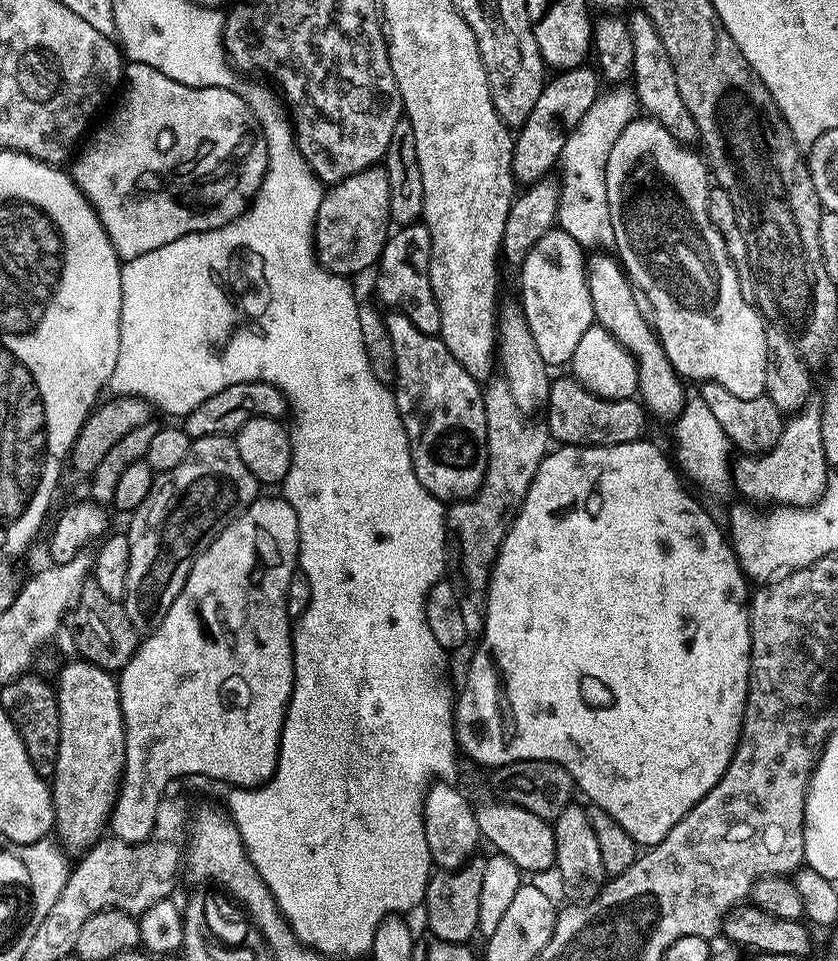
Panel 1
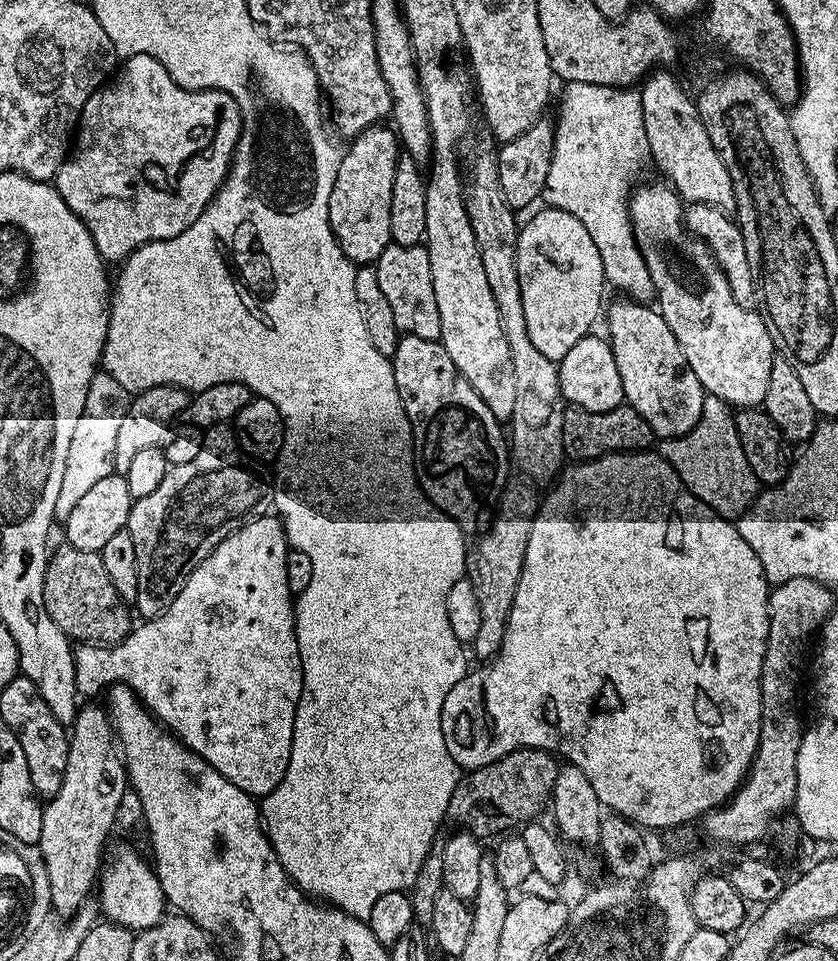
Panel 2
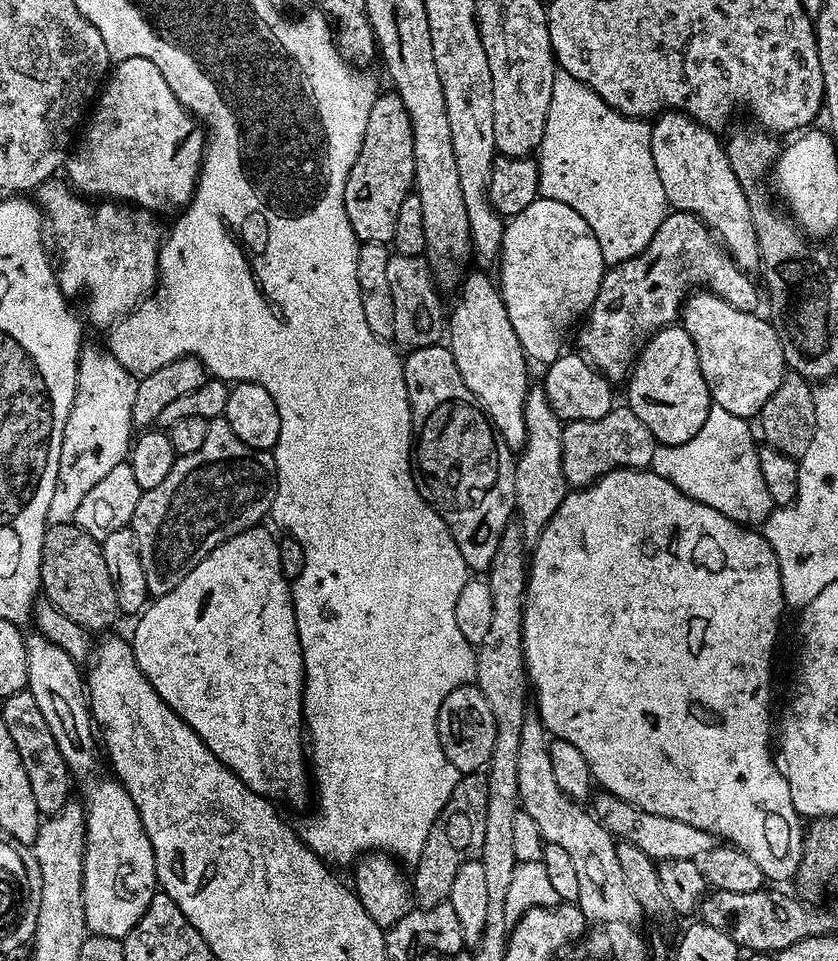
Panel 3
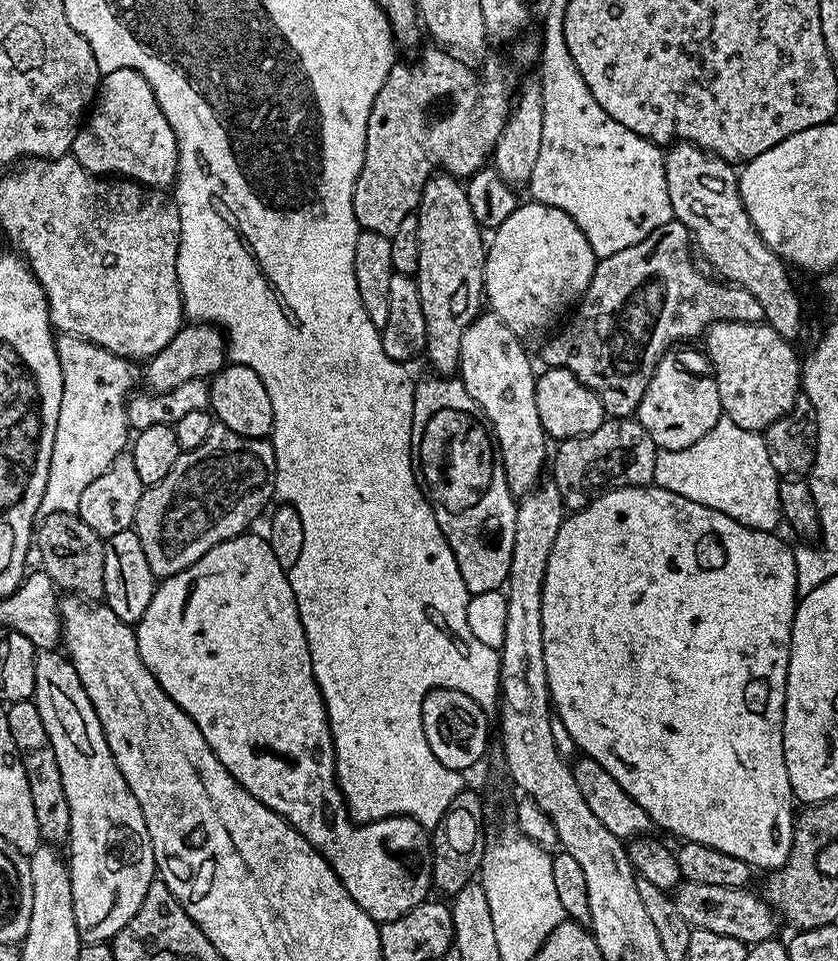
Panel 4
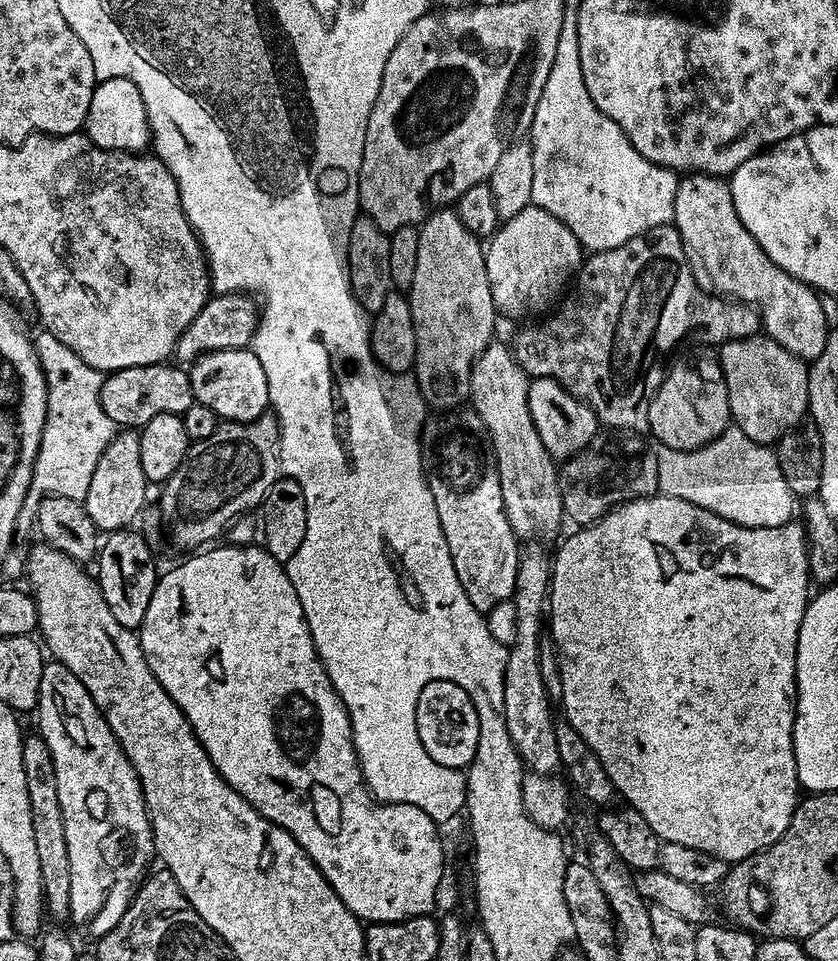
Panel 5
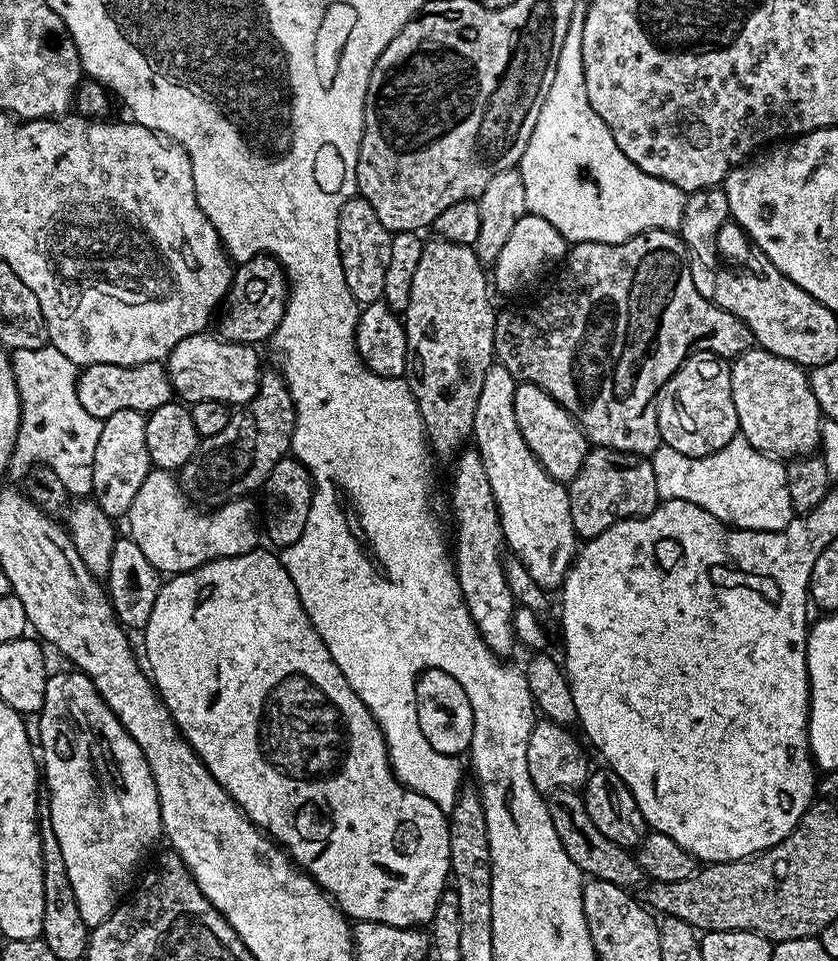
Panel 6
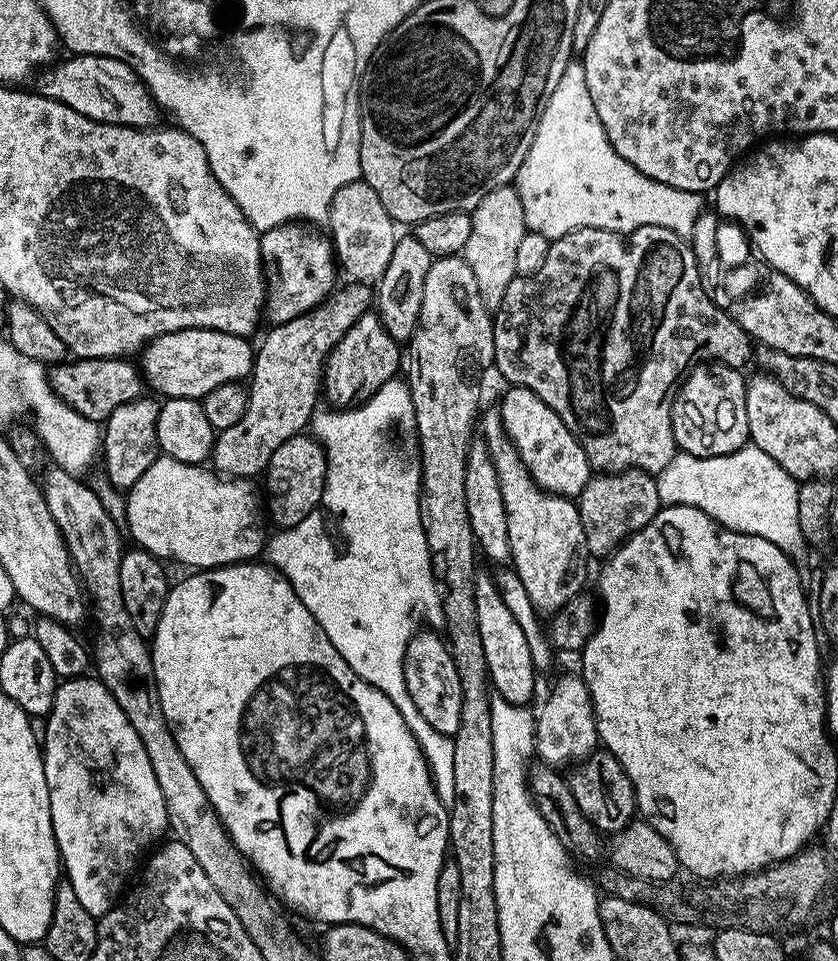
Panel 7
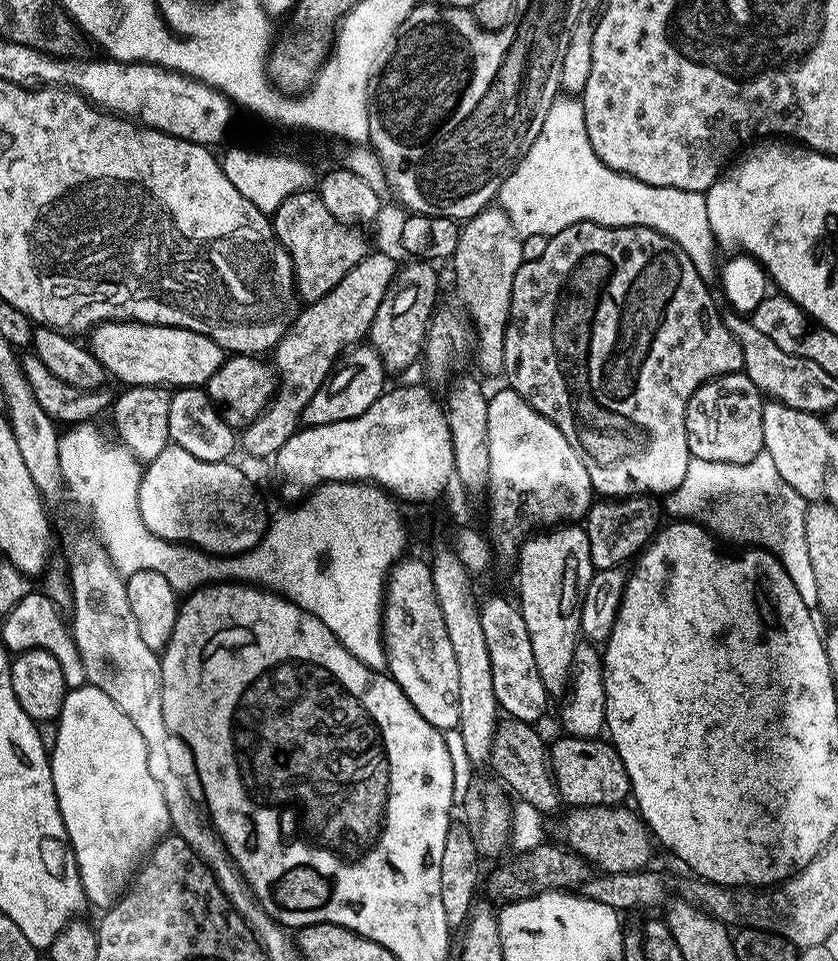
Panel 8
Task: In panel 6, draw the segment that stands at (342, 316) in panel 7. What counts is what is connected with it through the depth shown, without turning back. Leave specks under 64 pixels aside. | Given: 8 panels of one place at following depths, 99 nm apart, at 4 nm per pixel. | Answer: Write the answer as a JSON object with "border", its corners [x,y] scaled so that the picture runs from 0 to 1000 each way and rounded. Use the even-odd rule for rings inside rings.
{"border":[[[316,386],[305,413],[290,427],[278,428],[274,439],[270,439],[263,451],[240,457],[234,470],[214,492],[215,504],[239,512],[240,518],[249,520],[253,527],[295,517],[304,508],[314,509],[322,489],[345,473],[352,438],[353,420],[338,390],[333,386]]]}

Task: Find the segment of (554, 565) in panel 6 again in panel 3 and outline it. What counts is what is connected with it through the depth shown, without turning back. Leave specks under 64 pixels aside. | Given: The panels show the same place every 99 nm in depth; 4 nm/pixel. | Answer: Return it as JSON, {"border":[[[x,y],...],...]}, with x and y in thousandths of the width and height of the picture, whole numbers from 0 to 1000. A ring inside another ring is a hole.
{"border":[[[563,283],[553,288],[547,297],[549,305],[544,308],[544,322],[538,322],[532,333],[532,358],[542,368],[542,377],[547,377],[547,389],[551,389],[551,398],[561,402],[566,414],[575,422],[575,427],[587,437],[592,448],[604,464],[612,468],[624,466],[628,460],[628,435],[625,419],[632,403],[630,382],[632,376],[625,369],[623,356],[618,356],[618,348],[613,348],[613,339],[609,339],[609,327],[604,327],[601,312],[597,308],[595,299],[578,283]]]}

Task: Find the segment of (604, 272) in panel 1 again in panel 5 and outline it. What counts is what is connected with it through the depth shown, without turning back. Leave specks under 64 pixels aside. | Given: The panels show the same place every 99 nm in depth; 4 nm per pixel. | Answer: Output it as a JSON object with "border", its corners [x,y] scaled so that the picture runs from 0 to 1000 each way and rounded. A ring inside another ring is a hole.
{"border":[[[858,374],[835,375],[832,379],[811,379],[808,383],[796,384],[773,428],[777,453],[783,453],[791,465],[826,470],[860,454],[870,441],[871,418]]]}

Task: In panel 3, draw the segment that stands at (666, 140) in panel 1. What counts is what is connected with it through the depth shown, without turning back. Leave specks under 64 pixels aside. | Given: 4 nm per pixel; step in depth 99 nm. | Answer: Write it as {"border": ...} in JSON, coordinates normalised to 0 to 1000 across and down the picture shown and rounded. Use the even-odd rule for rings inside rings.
{"border":[[[831,302],[817,311],[814,322],[814,339],[823,348],[828,360],[833,364],[833,377],[838,381],[838,393],[842,393],[845,409],[853,420],[862,427],[871,427],[871,431],[889,435],[906,434],[909,422],[919,418],[919,412],[933,398],[938,386],[933,356],[928,356],[928,348],[911,328],[901,325],[876,323],[871,314],[857,310],[850,304]]]}

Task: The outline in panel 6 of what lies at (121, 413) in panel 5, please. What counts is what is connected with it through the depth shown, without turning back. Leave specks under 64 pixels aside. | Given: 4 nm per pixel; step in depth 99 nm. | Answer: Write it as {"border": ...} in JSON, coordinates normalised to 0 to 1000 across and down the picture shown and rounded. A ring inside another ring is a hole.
{"border":[[[190,375],[161,379],[159,383],[140,379],[107,379],[92,390],[91,401],[93,418],[98,418],[104,429],[122,439],[131,435],[131,431],[141,431],[141,427],[165,427],[175,431],[208,416],[199,382]]]}

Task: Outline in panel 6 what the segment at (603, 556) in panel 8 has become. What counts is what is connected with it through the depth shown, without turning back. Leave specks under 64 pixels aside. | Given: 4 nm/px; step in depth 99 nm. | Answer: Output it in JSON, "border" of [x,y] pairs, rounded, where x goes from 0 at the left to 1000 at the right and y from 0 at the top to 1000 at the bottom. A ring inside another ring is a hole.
{"border":[[[732,466],[703,468],[695,489],[690,489],[684,499],[677,501],[675,507],[680,518],[680,543],[685,543],[685,552],[693,563],[708,562],[718,552],[728,552],[728,547],[743,541],[776,535],[789,523],[777,478]]]}

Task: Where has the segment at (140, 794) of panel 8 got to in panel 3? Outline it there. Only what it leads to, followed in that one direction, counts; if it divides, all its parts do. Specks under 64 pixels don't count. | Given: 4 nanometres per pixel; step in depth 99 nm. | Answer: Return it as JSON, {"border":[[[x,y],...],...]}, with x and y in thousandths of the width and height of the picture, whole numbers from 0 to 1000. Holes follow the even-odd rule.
{"border":[[[35,661],[29,671],[33,702],[31,718],[50,738],[50,744],[60,755],[60,764],[64,764],[64,772],[69,772],[69,780],[74,780],[74,789],[79,789],[82,803],[92,809],[105,807],[115,799],[117,766],[112,761],[112,750],[105,736],[103,708],[98,702],[98,695],[95,699],[97,692],[86,687],[84,681],[74,676],[74,672],[64,672],[50,661]],[[137,810],[130,812],[105,812],[100,816],[100,900],[98,901],[98,943],[106,971],[111,974],[147,976],[174,951],[179,934],[189,927],[184,884],[179,872],[169,860],[169,851],[149,822]]]}

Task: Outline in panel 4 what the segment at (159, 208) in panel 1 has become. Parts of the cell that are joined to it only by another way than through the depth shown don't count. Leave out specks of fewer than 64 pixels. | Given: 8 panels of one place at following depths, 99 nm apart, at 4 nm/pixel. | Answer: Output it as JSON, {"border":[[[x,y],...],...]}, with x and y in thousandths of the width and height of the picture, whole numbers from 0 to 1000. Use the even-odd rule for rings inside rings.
{"border":[[[154,71],[123,76],[115,103],[99,126],[95,138],[88,144],[84,160],[112,183],[160,187],[165,191],[192,198],[209,193],[210,180],[215,178],[215,157],[208,135],[203,127],[198,127],[198,119],[193,119],[193,110],[189,110],[189,102],[179,85],[174,85],[165,73]]]}

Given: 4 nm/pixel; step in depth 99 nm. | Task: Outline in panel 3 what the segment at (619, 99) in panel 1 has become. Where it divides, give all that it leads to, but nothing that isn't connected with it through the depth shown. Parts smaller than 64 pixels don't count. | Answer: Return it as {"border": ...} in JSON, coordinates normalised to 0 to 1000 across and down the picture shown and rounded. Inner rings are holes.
{"border":[[[672,73],[665,74],[661,81],[661,95],[656,98],[656,114],[652,119],[652,135],[642,155],[642,170],[644,173],[644,204],[652,208],[675,210],[675,214],[690,219],[690,223],[695,223],[695,227],[699,227],[709,248],[714,248],[714,256],[718,260],[718,268],[722,276],[741,275],[760,266],[773,255],[776,248],[780,248],[785,235],[800,220],[795,198],[790,198],[790,185],[785,185],[785,177],[783,176],[780,160],[778,159],[777,128],[768,123],[743,121],[741,117],[734,117],[706,92],[700,92],[693,83],[685,81],[679,75]]]}

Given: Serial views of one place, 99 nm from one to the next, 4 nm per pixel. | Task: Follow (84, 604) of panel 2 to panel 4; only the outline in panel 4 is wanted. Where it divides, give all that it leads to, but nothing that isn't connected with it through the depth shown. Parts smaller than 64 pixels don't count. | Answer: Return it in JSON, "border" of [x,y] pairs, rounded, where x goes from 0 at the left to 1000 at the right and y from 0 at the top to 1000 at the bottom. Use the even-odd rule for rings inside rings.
{"border":[[[88,533],[60,535],[47,542],[41,554],[41,570],[48,573],[47,590],[67,607],[73,617],[98,620],[106,626],[124,622],[124,562],[107,552]]]}

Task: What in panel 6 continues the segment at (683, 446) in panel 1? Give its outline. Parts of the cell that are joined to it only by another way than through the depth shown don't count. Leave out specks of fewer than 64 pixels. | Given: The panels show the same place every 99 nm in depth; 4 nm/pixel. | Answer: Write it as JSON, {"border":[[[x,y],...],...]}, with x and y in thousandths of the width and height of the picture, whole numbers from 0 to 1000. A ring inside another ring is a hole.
{"border":[[[887,456],[874,458],[865,466],[846,475],[820,475],[809,472],[798,462],[789,461],[778,471],[780,485],[780,502],[785,502],[785,514],[789,521],[817,520],[828,522],[828,527],[838,527],[852,539],[863,541],[876,549],[894,549],[906,554],[927,554],[933,552],[946,539],[943,510],[938,506],[938,486],[927,476],[914,470],[900,468]]]}

